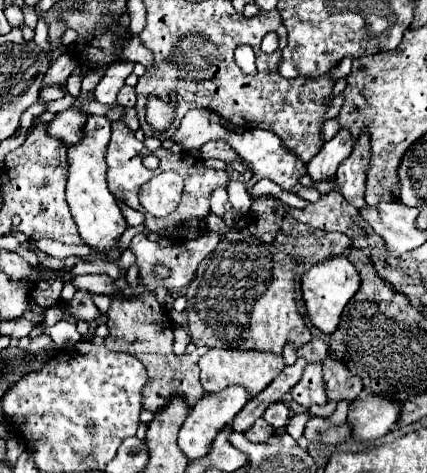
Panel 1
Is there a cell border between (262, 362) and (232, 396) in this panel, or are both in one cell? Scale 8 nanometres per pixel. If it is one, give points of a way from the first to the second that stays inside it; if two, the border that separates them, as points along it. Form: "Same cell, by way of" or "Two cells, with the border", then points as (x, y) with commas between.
Two cells, with the border (206, 394), (218, 393), (219, 391), (223, 391), (223, 389), (227, 387), (241, 386), (247, 390), (247, 393), (250, 395), (250, 398)

